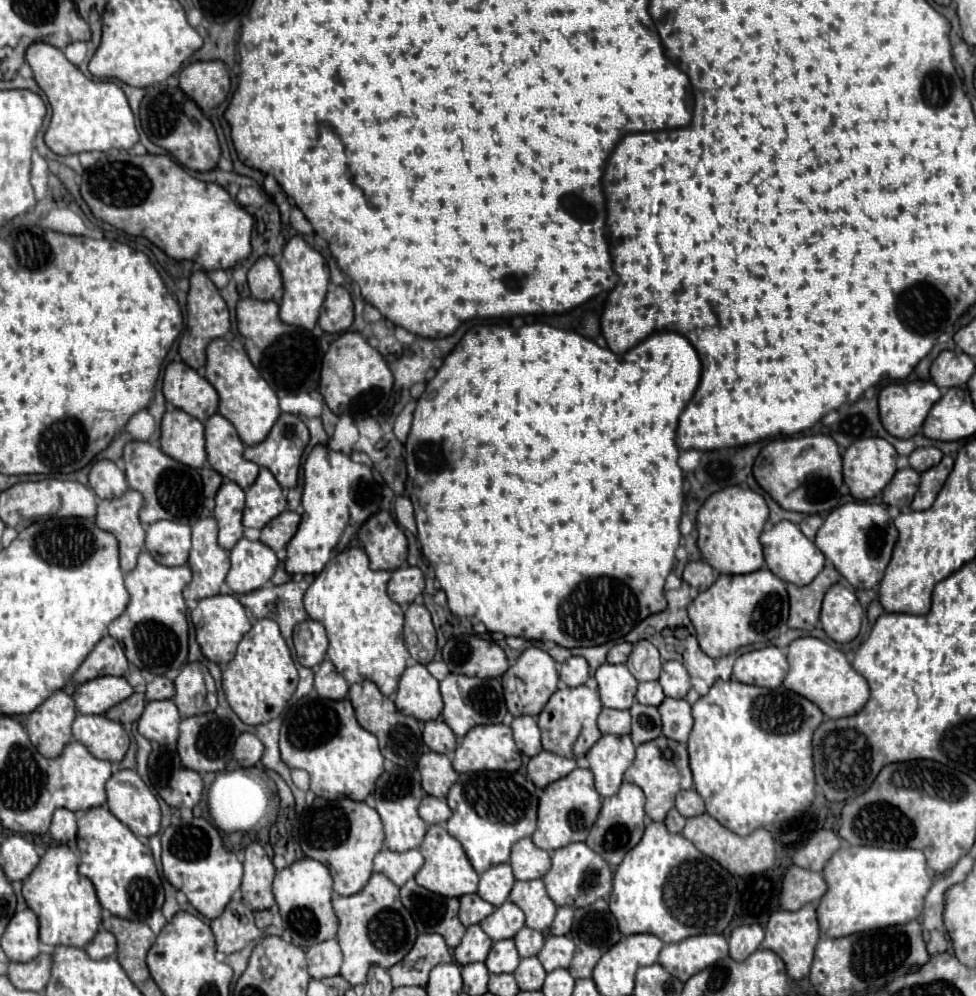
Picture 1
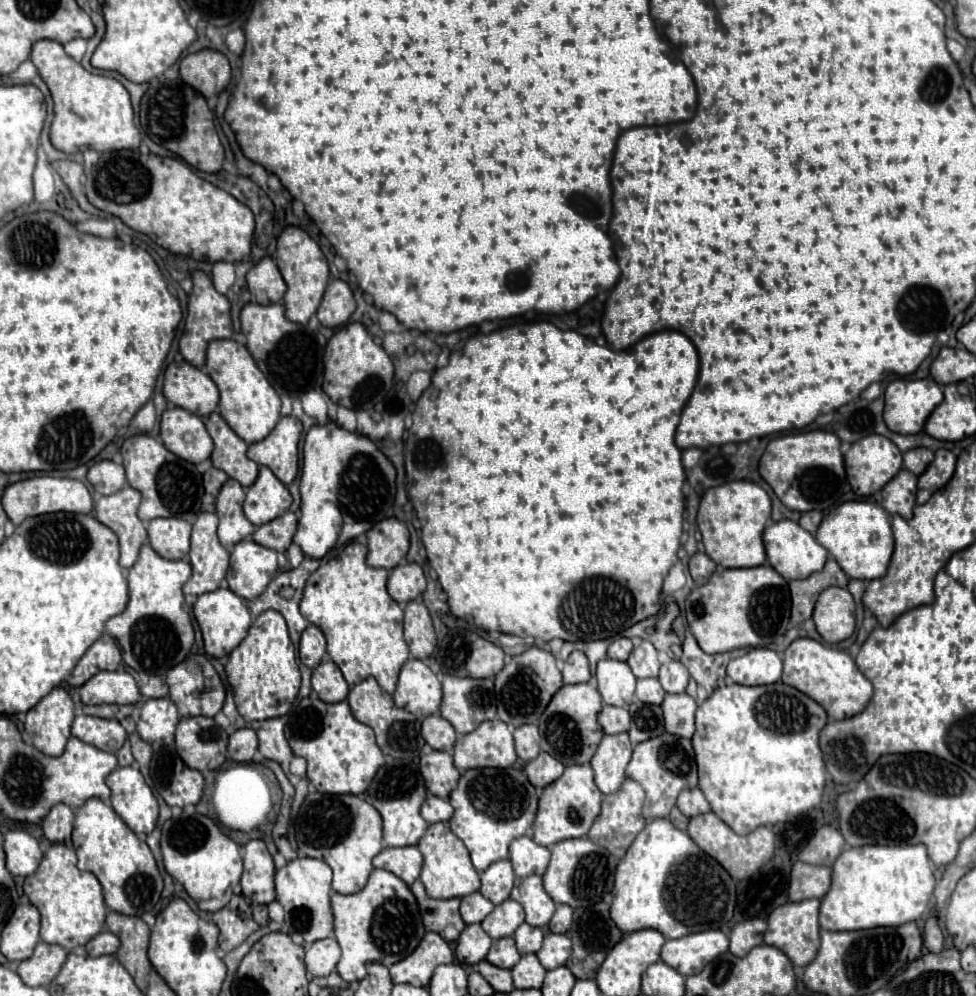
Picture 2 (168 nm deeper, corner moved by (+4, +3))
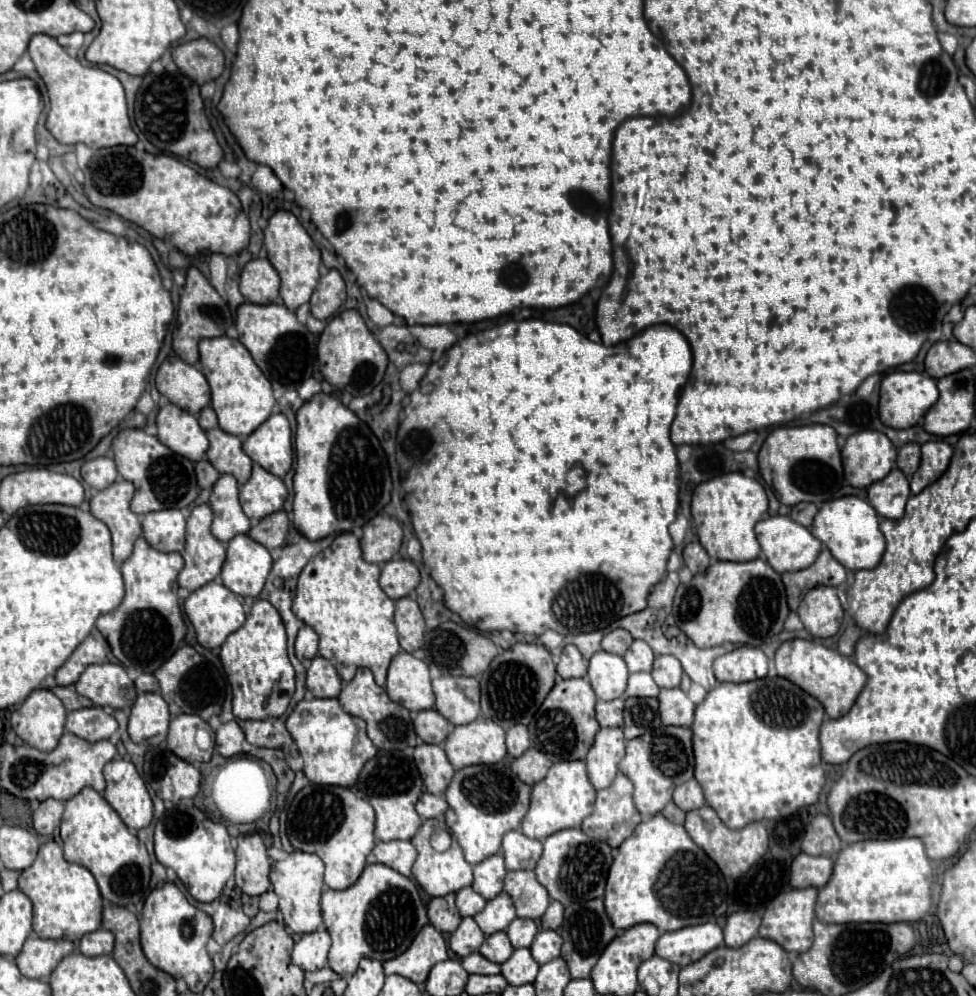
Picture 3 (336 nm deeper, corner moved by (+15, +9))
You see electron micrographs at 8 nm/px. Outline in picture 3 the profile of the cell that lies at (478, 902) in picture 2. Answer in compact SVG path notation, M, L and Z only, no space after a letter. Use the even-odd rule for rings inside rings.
M467 886L467 888L461 888L457 892L457 902L455 904L457 904L459 914L465 918L465 916L475 916L477 912L481 912L485 908L487 900L481 894L477 894L471 886Z

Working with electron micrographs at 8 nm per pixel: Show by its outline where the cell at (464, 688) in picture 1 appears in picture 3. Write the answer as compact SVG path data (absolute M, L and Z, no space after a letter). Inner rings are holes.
M439 676L433 680L435 708L453 726L469 724L479 716L479 682L467 676Z

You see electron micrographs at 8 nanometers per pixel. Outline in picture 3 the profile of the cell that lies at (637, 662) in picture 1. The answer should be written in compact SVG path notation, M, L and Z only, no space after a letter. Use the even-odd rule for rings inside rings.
M635 640L631 644L631 648L625 652L623 660L627 662L629 672L649 672L655 658L653 658L653 650L649 648L647 642Z

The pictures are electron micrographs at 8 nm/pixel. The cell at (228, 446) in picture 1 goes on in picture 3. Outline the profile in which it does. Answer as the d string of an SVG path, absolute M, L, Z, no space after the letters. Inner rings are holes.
M205 406L199 414L199 426L205 430L209 438L209 450L207 458L209 462L221 472L231 474L237 478L239 484L245 484L251 474L251 458L241 450L241 438L227 434L219 428L215 410L211 406Z

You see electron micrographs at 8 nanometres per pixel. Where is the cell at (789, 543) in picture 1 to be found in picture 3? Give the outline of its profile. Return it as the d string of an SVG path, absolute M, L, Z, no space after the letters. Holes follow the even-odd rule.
M767 516L759 520L755 526L755 534L757 534L757 540L761 544L761 550L767 562L779 574L795 572L795 570L803 570L805 566L811 566L817 554L821 552L821 542L809 532L809 528L803 528L801 524L793 522L789 516Z

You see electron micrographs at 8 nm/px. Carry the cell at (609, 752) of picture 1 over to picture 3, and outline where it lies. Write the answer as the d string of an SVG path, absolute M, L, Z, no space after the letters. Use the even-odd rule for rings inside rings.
M601 728L595 736L595 744L587 752L587 774L595 790L607 788L615 774L617 764L625 756L625 736L621 728Z

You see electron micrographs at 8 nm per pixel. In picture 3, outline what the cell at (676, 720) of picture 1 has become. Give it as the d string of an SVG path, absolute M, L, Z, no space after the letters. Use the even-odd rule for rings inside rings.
M681 688L661 690L659 694L659 714L665 726L683 726L689 728L693 724L695 704L687 698Z

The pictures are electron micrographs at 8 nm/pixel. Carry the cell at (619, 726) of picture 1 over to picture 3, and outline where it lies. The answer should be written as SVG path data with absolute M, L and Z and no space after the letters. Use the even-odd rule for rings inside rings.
M617 698L617 700L599 700L597 706L595 706L595 712L597 712L597 722L601 728L609 726L609 728L619 728L621 722L623 722L623 700Z

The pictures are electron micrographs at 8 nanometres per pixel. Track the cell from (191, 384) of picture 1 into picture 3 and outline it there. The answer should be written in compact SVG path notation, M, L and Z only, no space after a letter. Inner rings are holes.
M177 356L167 358L159 366L155 386L175 406L189 410L191 414L199 414L209 404L211 398L205 376L195 366L183 362Z

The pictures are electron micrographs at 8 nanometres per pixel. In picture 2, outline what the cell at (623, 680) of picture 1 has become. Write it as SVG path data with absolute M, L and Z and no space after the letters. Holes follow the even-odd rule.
M600 660L595 674L590 672L590 680L582 682L582 684L590 684L602 694L604 704L612 704L612 706L628 706L634 700L634 688L636 688L636 676L632 674L632 670L628 668L626 662L618 662L618 660Z

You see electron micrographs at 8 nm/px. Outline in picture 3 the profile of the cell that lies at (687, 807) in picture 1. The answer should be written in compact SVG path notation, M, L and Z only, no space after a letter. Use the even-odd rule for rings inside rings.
M689 780L689 782L681 784L681 786L677 786L675 792L673 792L673 802L675 802L683 812L701 808L701 806L705 804L705 800L703 800L703 790L701 790L701 786L697 784L697 780Z

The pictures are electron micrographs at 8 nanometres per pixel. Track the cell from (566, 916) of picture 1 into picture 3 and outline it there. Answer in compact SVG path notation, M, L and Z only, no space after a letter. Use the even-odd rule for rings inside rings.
M551 902L549 908L547 908L547 912L541 918L541 926L555 930L555 928L561 926L561 922L563 922L563 904Z

